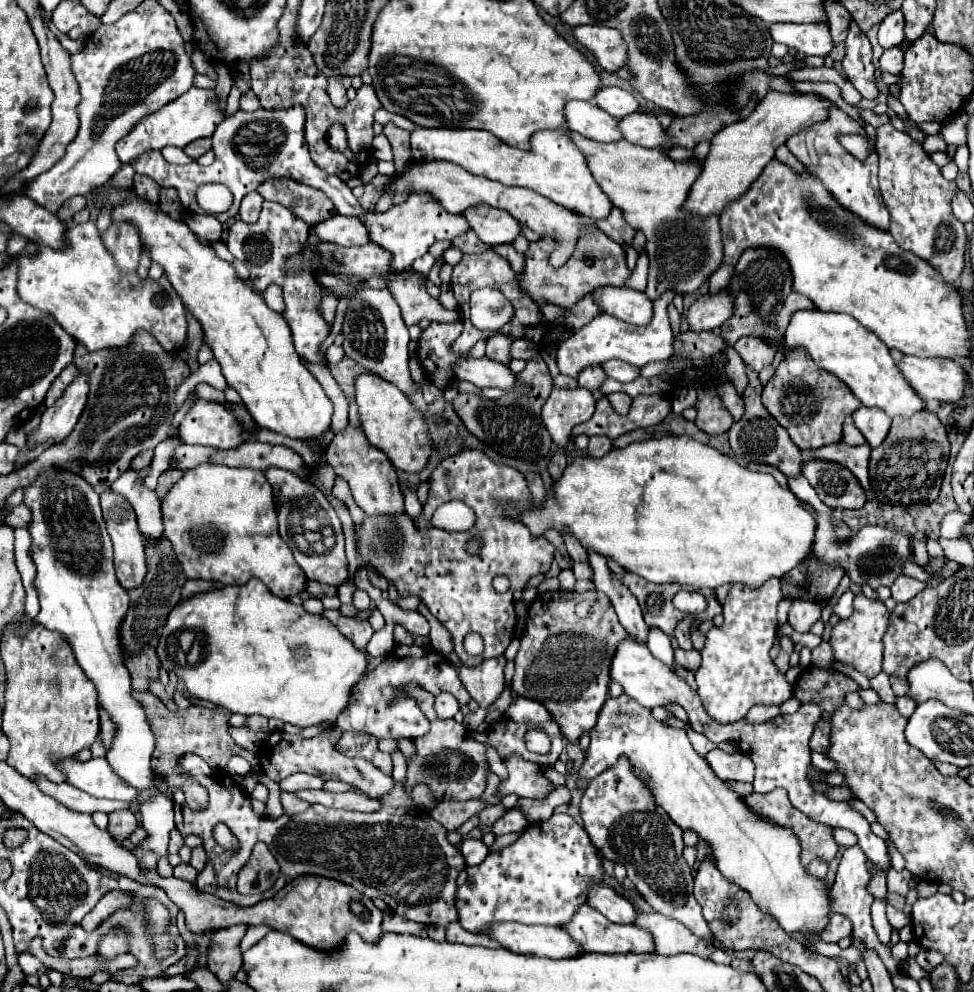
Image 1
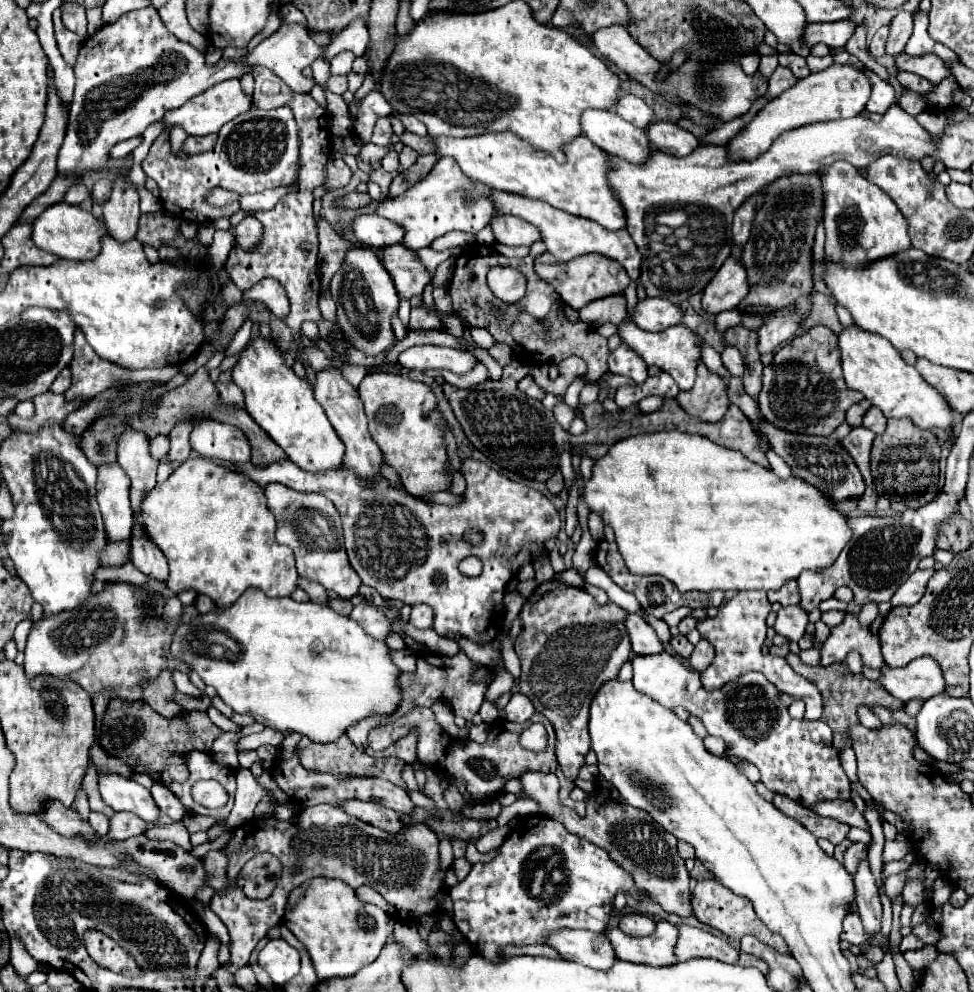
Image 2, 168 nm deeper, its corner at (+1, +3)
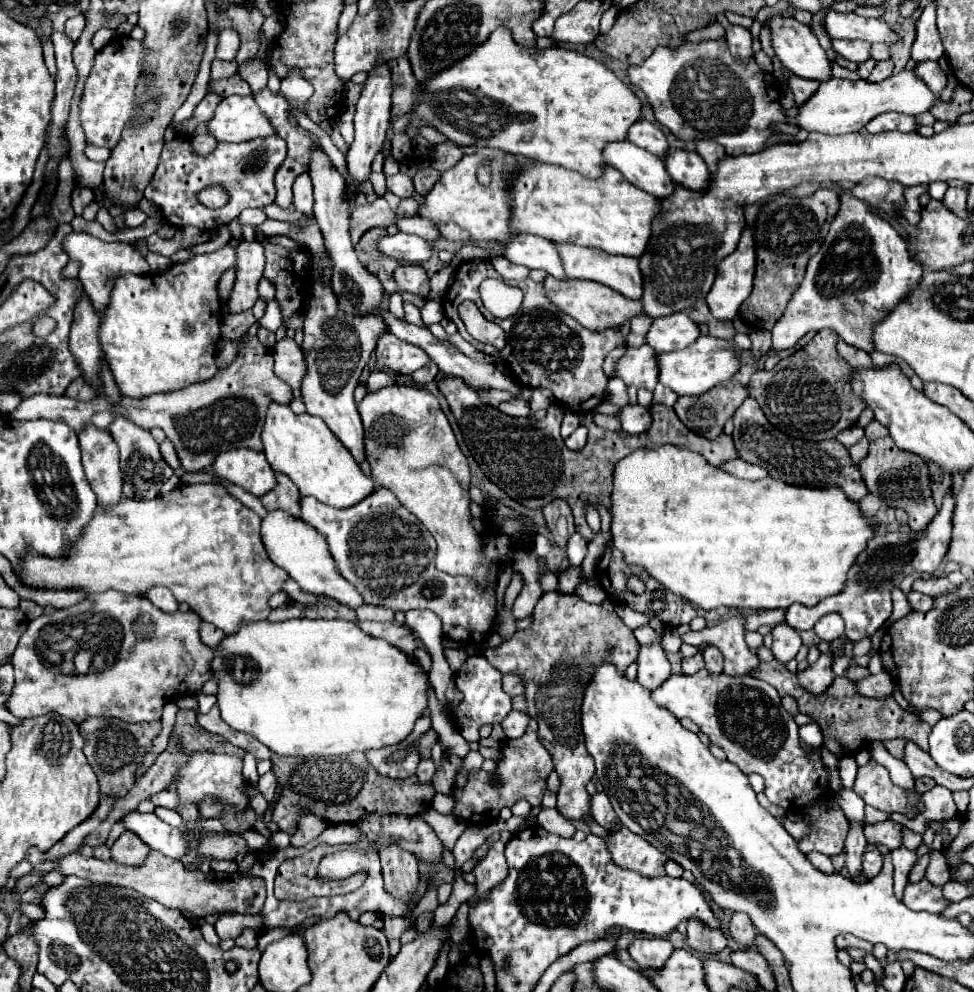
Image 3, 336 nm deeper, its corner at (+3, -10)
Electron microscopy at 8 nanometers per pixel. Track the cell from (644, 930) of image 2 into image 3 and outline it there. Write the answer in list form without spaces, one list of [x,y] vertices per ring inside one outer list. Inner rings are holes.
[[[635,938],[627,952],[641,968],[659,968],[673,952],[673,946],[663,938]]]

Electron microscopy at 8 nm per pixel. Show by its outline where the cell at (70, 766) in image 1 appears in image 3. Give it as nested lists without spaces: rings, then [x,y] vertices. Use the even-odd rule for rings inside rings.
[[[133,810],[125,814],[119,820],[119,824],[123,824],[125,830],[135,832],[149,848],[155,848],[163,852],[165,856],[171,856],[173,860],[179,860],[185,854],[185,850],[189,848],[189,844],[183,838],[185,832],[181,828],[173,828],[165,824],[153,812],[143,814],[143,812]]]

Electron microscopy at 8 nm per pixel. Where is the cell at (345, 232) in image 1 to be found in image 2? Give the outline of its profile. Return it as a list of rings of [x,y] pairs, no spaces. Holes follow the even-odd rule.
[[[359,215],[353,223],[353,233],[359,243],[373,249],[397,245],[405,235],[397,223],[389,223],[389,219],[381,215]]]

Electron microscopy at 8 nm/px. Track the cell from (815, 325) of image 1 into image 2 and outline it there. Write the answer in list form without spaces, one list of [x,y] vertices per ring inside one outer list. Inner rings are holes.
[[[847,327],[839,335],[839,349],[843,361],[843,377],[847,385],[855,391],[861,391],[865,399],[869,399],[875,407],[883,411],[885,417],[907,417],[913,421],[913,425],[921,429],[953,429],[953,411],[945,397],[935,391],[935,387],[925,383],[919,371],[907,365],[901,359],[899,351],[887,339],[859,327]]]

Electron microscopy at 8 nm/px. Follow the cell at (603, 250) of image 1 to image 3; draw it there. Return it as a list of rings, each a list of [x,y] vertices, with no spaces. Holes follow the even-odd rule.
[[[547,276],[543,280],[547,298],[565,314],[569,314],[573,320],[577,320],[581,326],[589,330],[605,330],[605,328],[619,328],[627,318],[633,318],[637,314],[643,314],[643,308],[639,300],[623,298],[619,292],[611,290],[609,286],[603,286],[599,282],[591,280],[555,280],[553,276]]]

